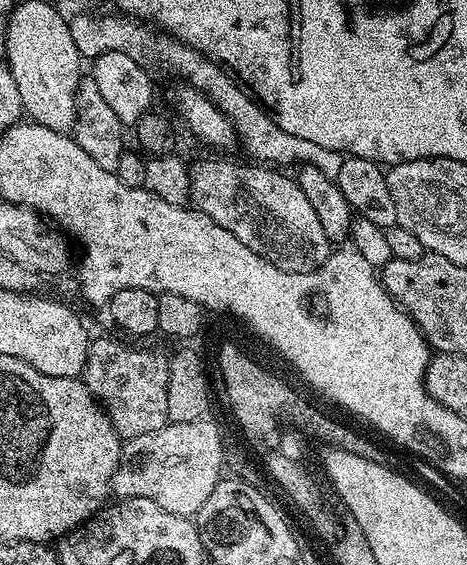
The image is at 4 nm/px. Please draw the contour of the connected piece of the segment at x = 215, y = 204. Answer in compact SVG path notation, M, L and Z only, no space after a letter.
M199 161L196 165L190 166L191 170L191 200L190 204L199 212L209 215L209 219L213 219L213 223L217 223L221 227L225 227L225 231L233 231L233 235L237 235L237 239L241 239L241 243L245 243L245 247L249 247L257 255L261 255L269 263L273 263L277 267L281 267L281 271L289 271L290 273L308 273L317 267L321 267L325 263L325 259L331 256L333 252L333 242L326 237L321 222L317 219L317 214L309 203L308 196L301 191L296 178L294 176L286 177L286 172L280 171L275 167L268 167L263 163L250 163L251 165L242 165L239 161Z

